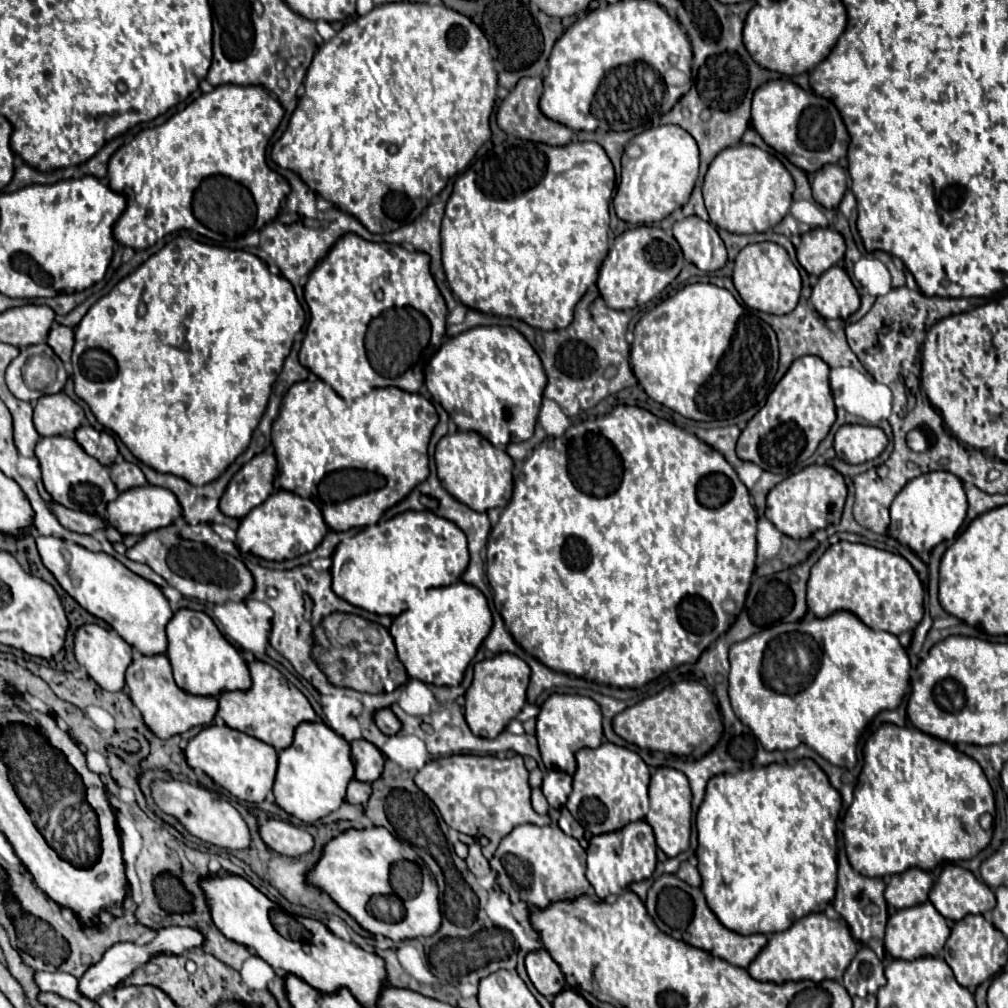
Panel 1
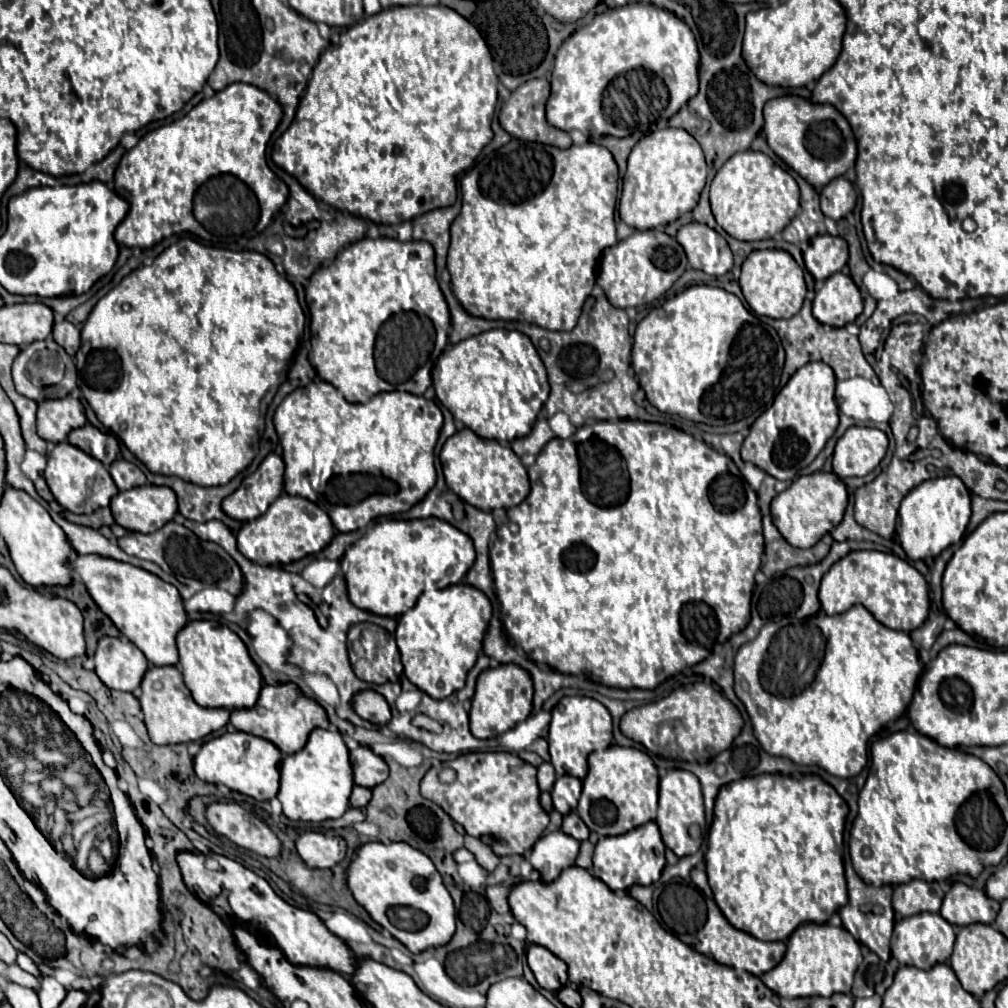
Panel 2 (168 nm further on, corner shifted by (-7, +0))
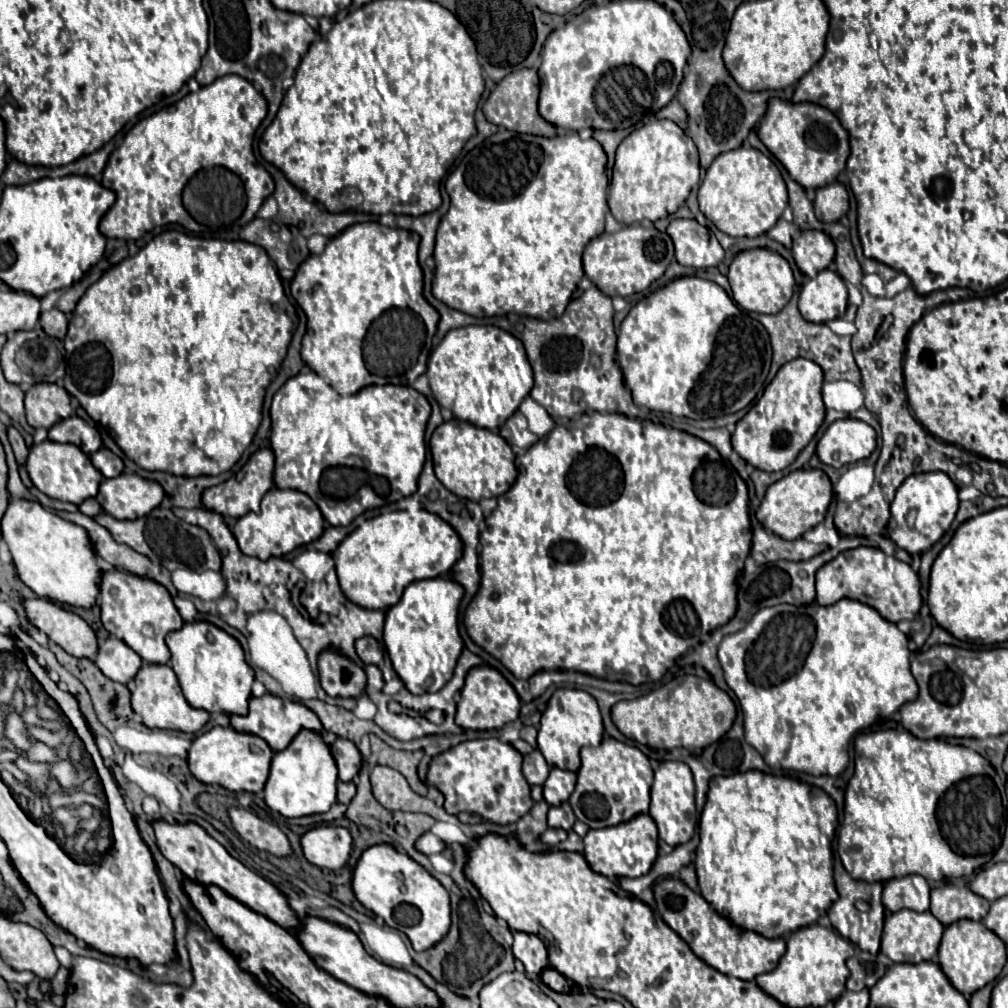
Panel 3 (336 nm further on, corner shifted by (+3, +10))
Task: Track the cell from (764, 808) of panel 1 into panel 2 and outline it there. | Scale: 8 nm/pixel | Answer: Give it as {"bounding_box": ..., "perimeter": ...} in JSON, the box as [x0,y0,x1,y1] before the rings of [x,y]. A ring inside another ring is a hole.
{"bounding_box":[705,774,848,942],"perimeter":[[[760,774],[722,786],[708,832],[705,866],[714,900],[728,922],[758,940],[774,942],[788,940],[800,924],[824,924],[834,912],[846,906],[842,859],[846,816],[848,804],[820,776],[794,780],[782,774]]]}

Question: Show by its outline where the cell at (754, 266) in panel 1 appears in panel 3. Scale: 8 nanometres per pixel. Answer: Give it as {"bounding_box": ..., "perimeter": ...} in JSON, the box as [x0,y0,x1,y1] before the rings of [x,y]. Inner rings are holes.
{"bounding_box":[728,248,794,314],"perimeter":[[[752,248],[740,252],[730,264],[728,280],[732,288],[732,298],[738,302],[738,306],[760,314],[780,312],[788,304],[794,292],[794,276],[788,260],[768,248]]]}

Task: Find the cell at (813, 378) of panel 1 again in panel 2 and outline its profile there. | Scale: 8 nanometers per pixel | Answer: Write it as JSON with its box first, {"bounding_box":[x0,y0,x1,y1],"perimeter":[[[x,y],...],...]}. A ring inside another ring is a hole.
{"bounding_box":[742,362,838,480],"perimeter":[[[810,362],[802,366],[790,380],[788,384],[780,390],[780,394],[774,398],[774,404],[766,414],[760,414],[756,422],[750,428],[750,434],[744,438],[742,444],[742,460],[752,462],[760,470],[768,472],[770,476],[778,480],[792,480],[802,468],[806,468],[824,448],[828,438],[836,432],[838,426],[838,406],[834,400],[834,372],[828,364],[824,362]]]}

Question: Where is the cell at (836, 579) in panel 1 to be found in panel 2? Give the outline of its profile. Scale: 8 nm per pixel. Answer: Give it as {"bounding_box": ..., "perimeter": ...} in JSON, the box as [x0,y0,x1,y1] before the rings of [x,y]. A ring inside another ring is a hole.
{"bounding_box":[820,550,930,632],"perimeter":[[[858,550],[840,558],[822,578],[820,602],[826,614],[840,614],[854,604],[862,604],[878,622],[902,632],[920,628],[930,608],[928,584],[924,576],[898,556],[874,550]]]}

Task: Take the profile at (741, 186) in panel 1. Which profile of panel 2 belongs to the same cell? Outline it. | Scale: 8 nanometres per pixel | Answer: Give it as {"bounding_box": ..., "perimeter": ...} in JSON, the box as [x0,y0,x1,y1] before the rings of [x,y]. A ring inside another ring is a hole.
{"bounding_box":[710,150,800,240],"perimeter":[[[754,150],[734,154],[714,176],[710,206],[716,222],[736,240],[768,240],[782,232],[800,208],[796,180],[770,156]]]}

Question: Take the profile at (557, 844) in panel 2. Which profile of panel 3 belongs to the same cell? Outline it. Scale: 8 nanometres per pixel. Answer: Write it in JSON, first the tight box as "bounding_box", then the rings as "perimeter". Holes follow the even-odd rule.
{"bounding_box":[540,828,566,844],"perimeter":[[[548,828],[542,836],[540,836],[540,842],[542,844],[558,844],[560,840],[564,840],[566,838],[566,832],[564,830],[558,830],[558,828]]]}

